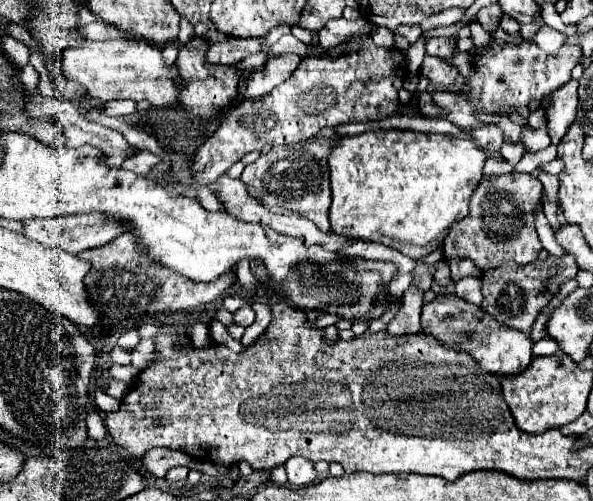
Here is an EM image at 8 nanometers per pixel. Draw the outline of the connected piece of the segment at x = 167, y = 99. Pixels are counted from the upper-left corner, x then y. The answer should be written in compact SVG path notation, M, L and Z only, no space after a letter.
M86 40L78 48L68 48L62 58L62 72L80 82L90 98L108 100L148 100L152 106L166 108L178 102L182 88L176 66L168 66L162 58L162 50L146 40L108 40L94 42Z

